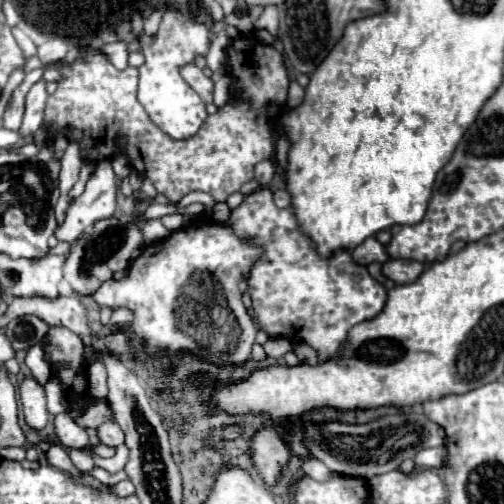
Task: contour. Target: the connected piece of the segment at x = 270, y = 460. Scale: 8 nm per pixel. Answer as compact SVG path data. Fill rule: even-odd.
M260 430L258 436L252 440L252 460L264 482L274 484L288 458L290 452L272 430Z

